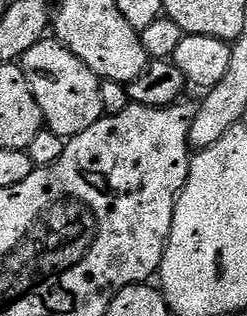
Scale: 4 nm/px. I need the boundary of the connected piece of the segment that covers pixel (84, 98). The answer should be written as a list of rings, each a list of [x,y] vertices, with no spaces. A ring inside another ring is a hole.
[[[47,38],[32,46],[32,50],[22,55],[20,63],[28,78],[28,86],[32,86],[32,94],[36,94],[36,102],[40,102],[42,119],[49,131],[69,138],[88,130],[88,126],[102,119],[102,80],[91,68],[84,66],[84,62],[80,62],[72,50],[58,43],[57,39]]]

